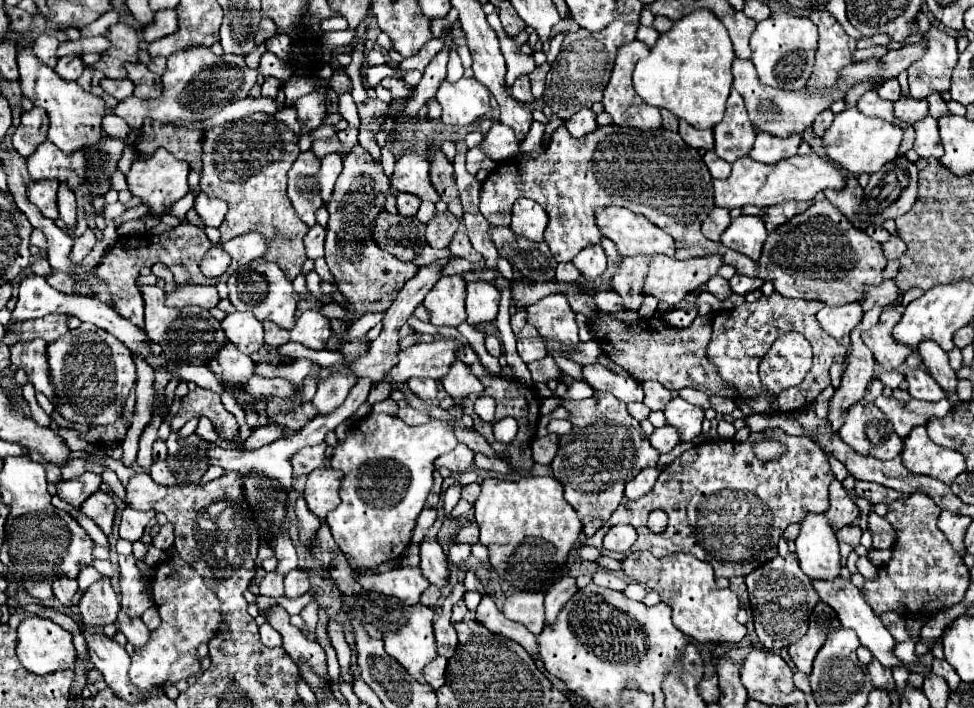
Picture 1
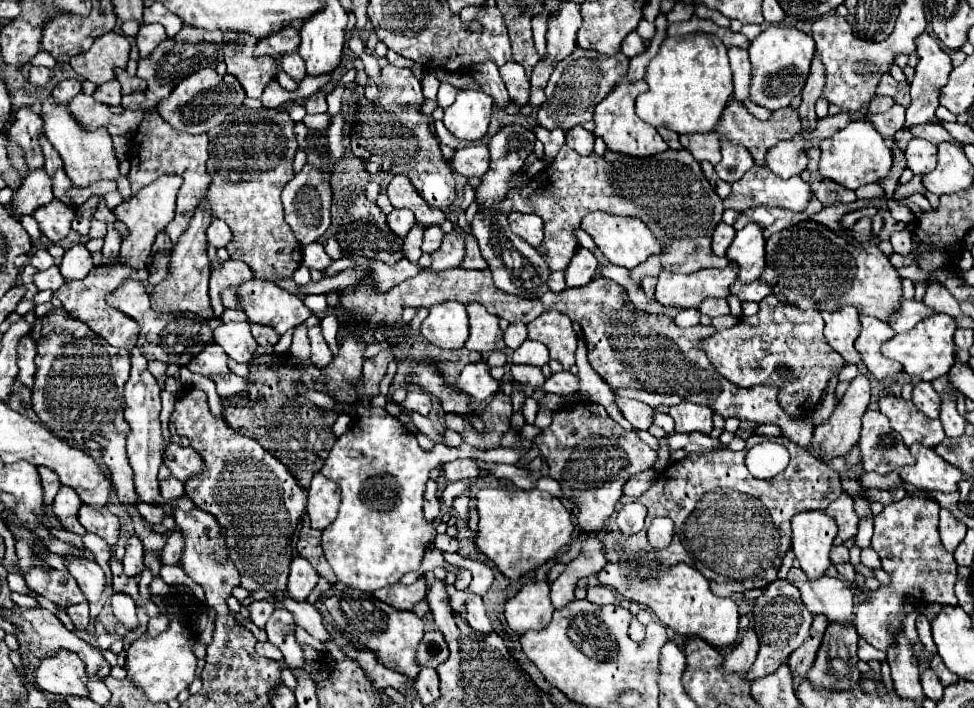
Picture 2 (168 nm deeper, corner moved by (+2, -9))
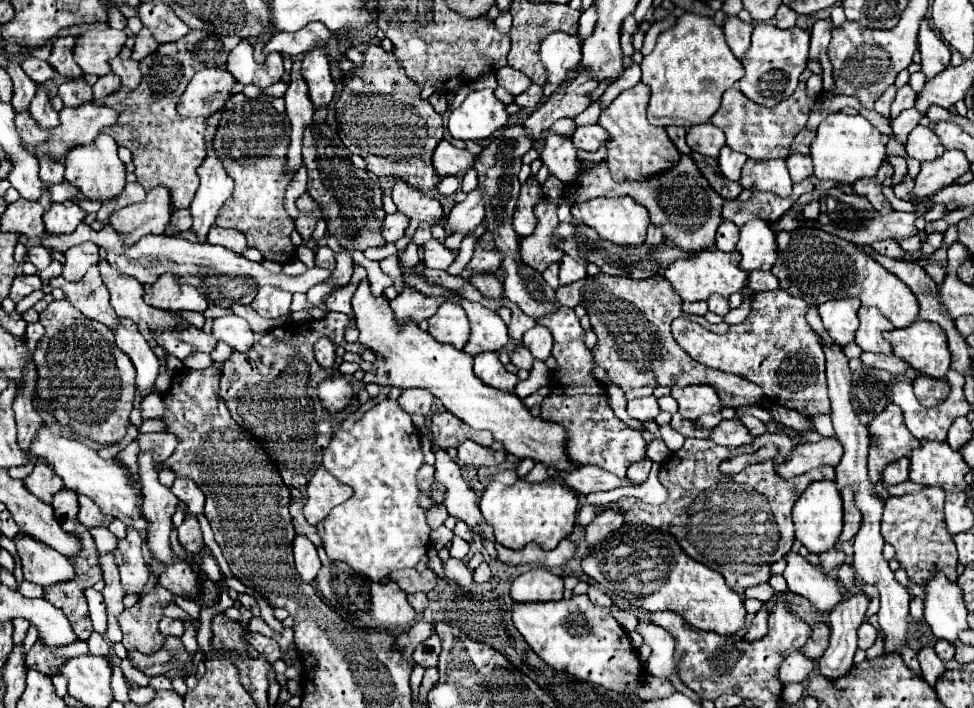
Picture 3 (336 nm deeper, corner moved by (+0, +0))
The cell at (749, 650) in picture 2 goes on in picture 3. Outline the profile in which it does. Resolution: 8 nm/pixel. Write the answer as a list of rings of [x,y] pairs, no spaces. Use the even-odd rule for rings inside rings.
[[[763,606],[763,608],[755,614],[755,618],[753,618],[753,622],[751,622],[751,626],[749,626],[749,630],[747,630],[747,634],[745,634],[743,640],[753,642],[753,640],[763,638],[763,636],[767,634],[767,616],[769,616],[769,610]]]

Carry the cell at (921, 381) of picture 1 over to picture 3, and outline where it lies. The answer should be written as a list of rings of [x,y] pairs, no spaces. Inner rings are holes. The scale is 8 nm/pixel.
[[[917,376],[913,380],[913,388],[915,388],[915,396],[917,400],[925,406],[937,406],[941,402],[945,402],[945,398],[949,396],[949,382],[947,380],[935,380],[929,376]]]

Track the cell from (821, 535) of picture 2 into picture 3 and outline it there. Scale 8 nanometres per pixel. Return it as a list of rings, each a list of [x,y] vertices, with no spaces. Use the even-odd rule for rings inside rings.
[[[813,482],[801,498],[793,506],[793,524],[795,524],[795,538],[811,552],[811,554],[821,554],[825,550],[831,550],[839,534],[843,530],[843,508],[841,508],[841,494],[835,486],[835,482]]]

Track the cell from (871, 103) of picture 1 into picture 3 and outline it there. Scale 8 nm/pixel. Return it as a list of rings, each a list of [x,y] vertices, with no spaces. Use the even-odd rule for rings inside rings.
[[[909,84],[903,86],[903,88],[899,88],[897,96],[895,96],[893,104],[891,104],[891,116],[889,118],[897,118],[903,110],[911,108],[915,104],[915,100],[917,100],[917,94],[915,94],[915,90]]]

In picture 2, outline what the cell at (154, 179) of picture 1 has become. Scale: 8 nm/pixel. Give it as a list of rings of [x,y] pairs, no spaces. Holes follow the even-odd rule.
[[[161,175],[157,181],[153,181],[151,185],[143,187],[137,195],[133,195],[129,201],[123,201],[121,205],[117,205],[113,209],[117,221],[125,223],[125,227],[129,229],[129,235],[121,243],[119,263],[133,267],[133,269],[147,267],[147,257],[151,253],[151,245],[153,245],[157,233],[161,229],[165,229],[167,223],[175,215],[175,199],[177,199],[177,191],[181,187],[181,181],[183,179],[175,177],[175,175]]]

